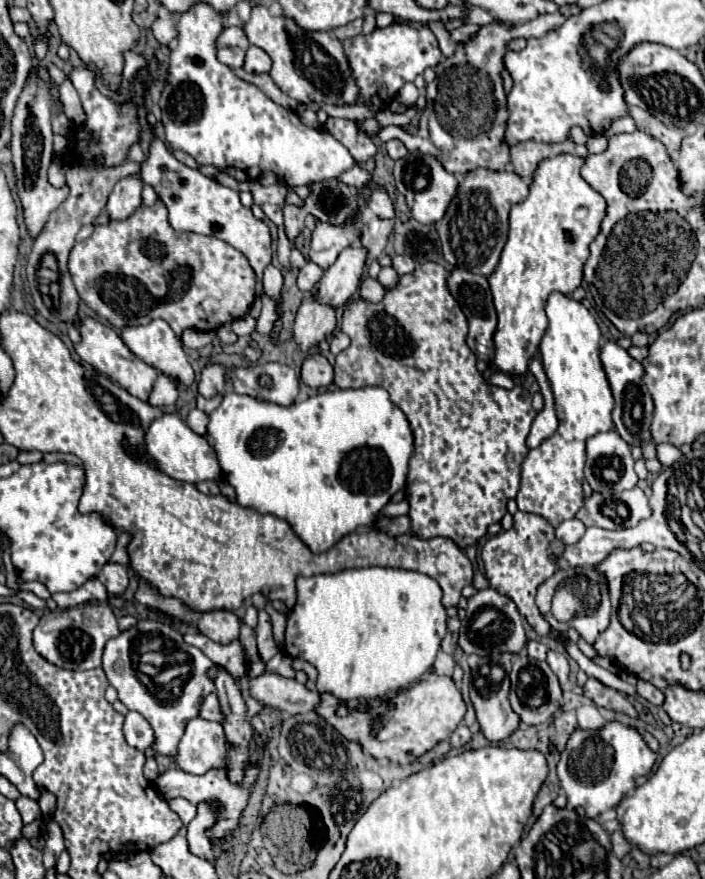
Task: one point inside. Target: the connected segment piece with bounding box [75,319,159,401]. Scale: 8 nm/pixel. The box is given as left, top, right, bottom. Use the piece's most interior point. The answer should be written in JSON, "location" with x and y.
{"location":[100,346]}

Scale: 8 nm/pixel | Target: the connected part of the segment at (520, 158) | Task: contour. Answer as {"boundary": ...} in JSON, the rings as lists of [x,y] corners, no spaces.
{"boundary":[[[571,139],[563,143],[537,143],[537,141],[523,141],[511,147],[511,167],[513,171],[523,177],[527,183],[533,179],[535,169],[547,157],[555,157],[561,153],[571,153],[577,157],[587,157],[587,147],[575,145]]]}

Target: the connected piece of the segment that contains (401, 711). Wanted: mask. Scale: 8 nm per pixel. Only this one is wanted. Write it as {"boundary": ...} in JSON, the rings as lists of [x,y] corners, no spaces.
{"boundary":[[[429,673],[427,679],[415,683],[407,691],[381,699],[371,711],[353,709],[347,717],[337,717],[335,709],[341,701],[329,693],[321,695],[321,703],[315,709],[325,721],[329,721],[345,739],[357,741],[365,753],[375,759],[389,759],[393,763],[415,763],[421,755],[431,751],[439,741],[447,741],[465,715],[465,703],[461,691],[451,677]]]}

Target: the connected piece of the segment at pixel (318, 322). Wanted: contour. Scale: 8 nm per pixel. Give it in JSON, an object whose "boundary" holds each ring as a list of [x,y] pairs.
{"boundary":[[[307,295],[299,307],[299,313],[295,317],[295,343],[301,353],[307,353],[309,349],[317,347],[323,339],[327,339],[337,325],[335,309],[327,305],[319,305],[315,295]]]}

